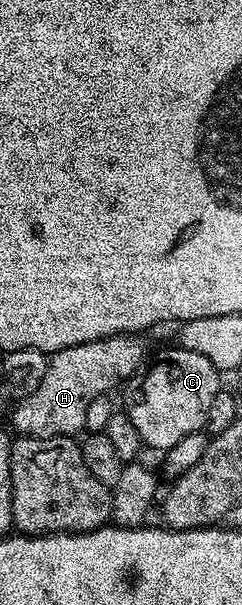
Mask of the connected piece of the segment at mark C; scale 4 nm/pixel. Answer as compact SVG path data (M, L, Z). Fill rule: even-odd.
M180 347L172 348L163 350L153 362L150 360L144 366L143 372L134 373L124 386L124 389L126 388L125 406L123 406L125 416L131 419L142 442L148 448L150 445L151 448L160 449L160 451L175 447L185 436L198 432L204 426L207 407L219 391L219 385L217 385L219 370L213 366L211 359L203 359L203 355L195 351L187 351Z

